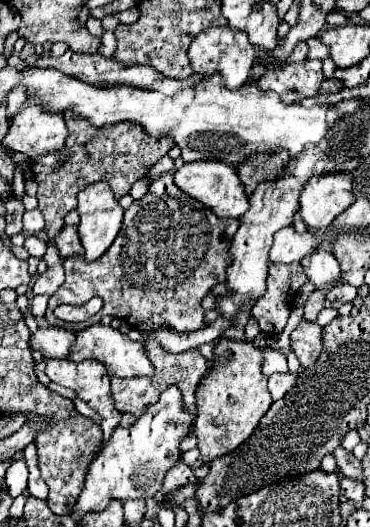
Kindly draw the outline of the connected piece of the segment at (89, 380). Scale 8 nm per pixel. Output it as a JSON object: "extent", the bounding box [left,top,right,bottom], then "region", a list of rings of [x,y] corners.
{"extent":[46,359,122,459],"region":[[[64,359],[64,361],[48,361],[46,375],[52,381],[56,381],[58,385],[76,391],[76,395],[82,401],[86,401],[102,417],[102,425],[100,425],[102,427],[102,441],[100,441],[98,451],[94,453],[94,459],[96,459],[100,455],[100,449],[104,447],[104,441],[110,437],[112,429],[118,425],[118,421],[122,417],[122,413],[114,407],[114,401],[112,401],[112,395],[110,395],[110,377],[106,373],[106,367],[96,359],[88,359],[88,361],[82,361],[82,363],[74,363],[74,361],[68,361],[68,359]]]}

